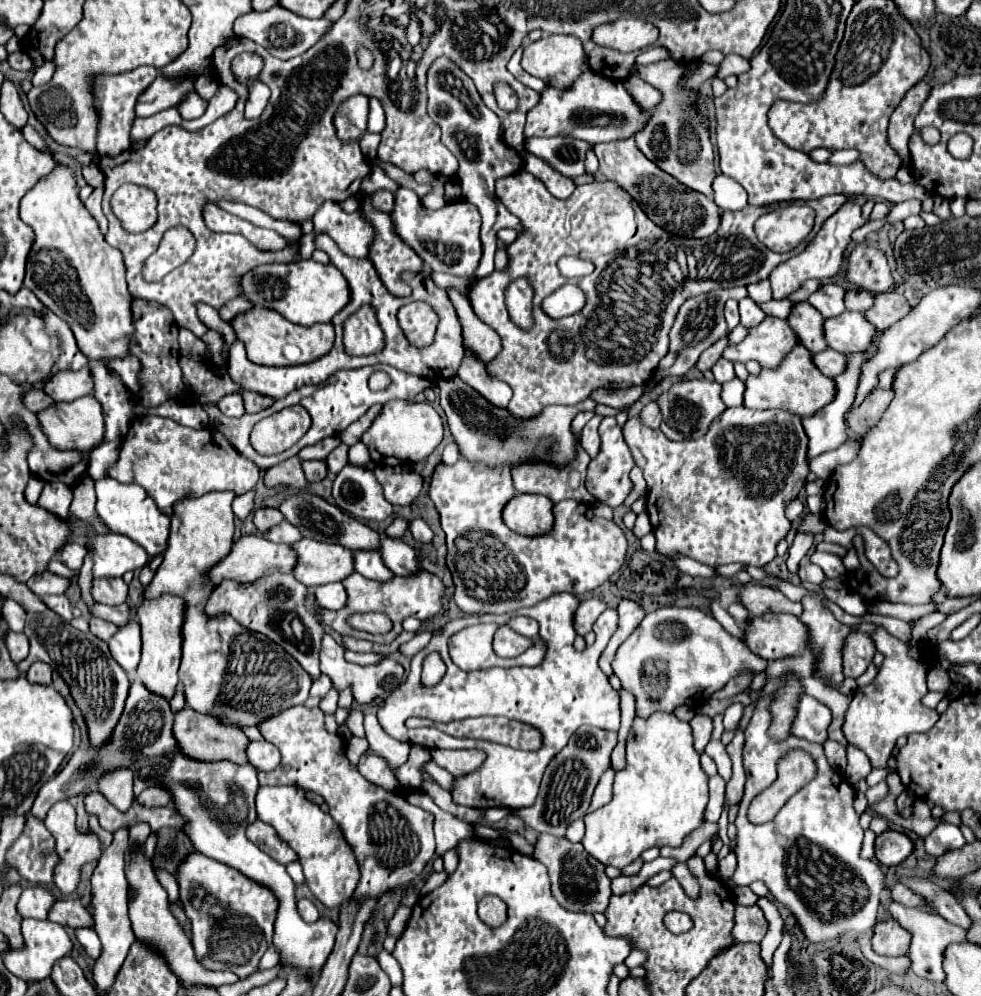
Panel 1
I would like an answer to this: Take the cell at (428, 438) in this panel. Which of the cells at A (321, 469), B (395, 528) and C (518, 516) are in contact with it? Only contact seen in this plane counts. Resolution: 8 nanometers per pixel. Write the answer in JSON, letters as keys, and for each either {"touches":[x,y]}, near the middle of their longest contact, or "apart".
{"A":"apart","B":"apart","C":"apart"}

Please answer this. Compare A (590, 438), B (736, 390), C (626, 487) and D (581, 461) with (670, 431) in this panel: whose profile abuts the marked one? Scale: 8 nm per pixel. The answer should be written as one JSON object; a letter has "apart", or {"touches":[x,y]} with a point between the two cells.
{"A":"apart","B":{"touches":[721,398]},"C":"apart","D":"apart"}

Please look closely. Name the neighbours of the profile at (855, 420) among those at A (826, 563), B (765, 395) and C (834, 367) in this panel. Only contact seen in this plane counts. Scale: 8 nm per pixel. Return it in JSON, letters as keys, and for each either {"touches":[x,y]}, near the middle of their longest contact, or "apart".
{"A":"apart","B":"apart","C":"apart"}

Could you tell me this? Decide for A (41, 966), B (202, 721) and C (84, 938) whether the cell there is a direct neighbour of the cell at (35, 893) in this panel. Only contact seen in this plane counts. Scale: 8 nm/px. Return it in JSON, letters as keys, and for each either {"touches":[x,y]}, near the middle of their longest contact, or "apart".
{"A":{"touches":[35,918]},"B":"apart","C":"apart"}

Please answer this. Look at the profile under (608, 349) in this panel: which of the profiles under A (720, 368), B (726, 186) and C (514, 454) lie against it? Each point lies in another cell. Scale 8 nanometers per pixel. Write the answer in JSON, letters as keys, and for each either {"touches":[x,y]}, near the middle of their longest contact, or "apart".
{"A":"apart","B":{"touches":[735,210]},"C":{"touches":[522,417]}}

